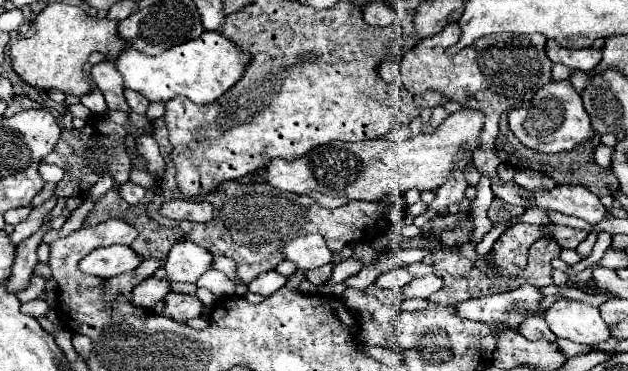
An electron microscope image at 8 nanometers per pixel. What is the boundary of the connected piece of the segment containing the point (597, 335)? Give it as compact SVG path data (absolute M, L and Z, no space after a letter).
M559 299L547 309L545 321L559 339L569 339L589 347L611 339L611 331L601 319L599 309L581 301Z

